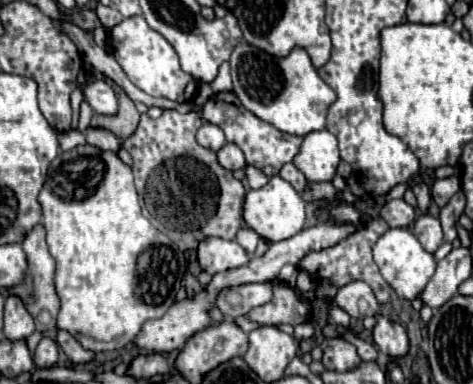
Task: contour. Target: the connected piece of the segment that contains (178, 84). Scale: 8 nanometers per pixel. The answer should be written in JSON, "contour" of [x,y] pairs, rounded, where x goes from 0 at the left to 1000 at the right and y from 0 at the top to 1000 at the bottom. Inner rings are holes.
{"contour":[[[300,42],[262,47],[249,68],[233,78],[233,135],[241,141],[266,198],[309,245],[355,255],[368,266],[393,266],[393,234],[406,224],[410,203],[381,177],[376,146],[359,109],[342,89],[321,78]]]}

